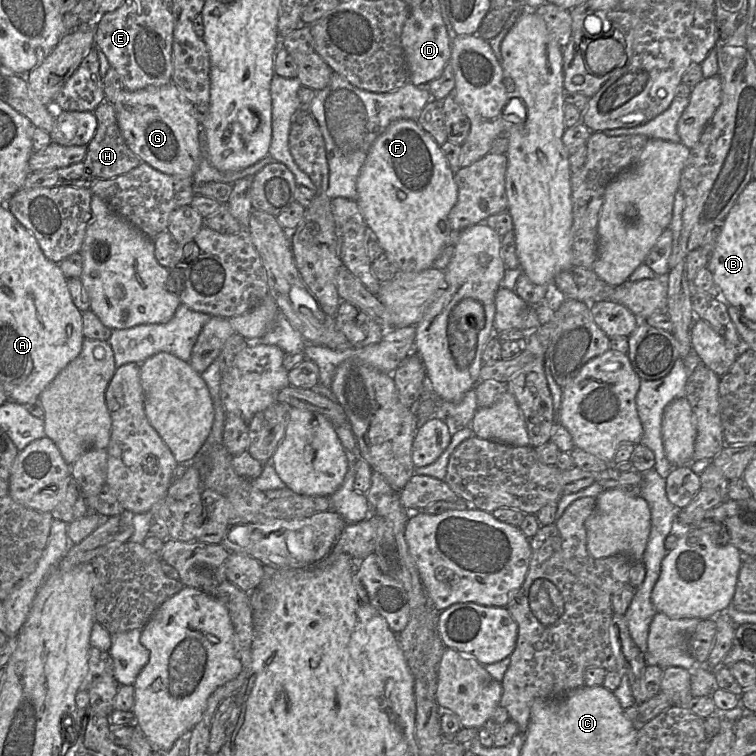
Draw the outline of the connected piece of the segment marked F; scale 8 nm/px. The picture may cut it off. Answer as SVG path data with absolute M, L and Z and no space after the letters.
M409 119L392 122L374 141L357 180L357 204L371 231L389 258L402 272L422 272L433 267L450 234L448 215L458 200L454 171L441 146L418 123Z

